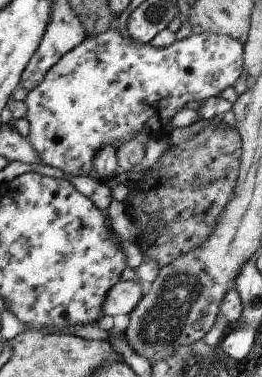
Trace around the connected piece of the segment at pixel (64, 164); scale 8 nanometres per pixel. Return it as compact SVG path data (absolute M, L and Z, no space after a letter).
M113 27L103 34L86 38L71 52L63 55L45 75L43 82L29 91L24 100L28 108L27 139L39 154L39 160L43 160L43 165L59 168L65 178L88 176L101 148L118 148L139 132L158 137L169 136L172 131L171 118L183 106L191 104L193 100L202 103L213 96L217 98L217 94L221 94L225 86L231 86L239 74L243 74L243 42L232 36L212 32L193 33L184 40L174 40L168 46L160 46L129 40Z

